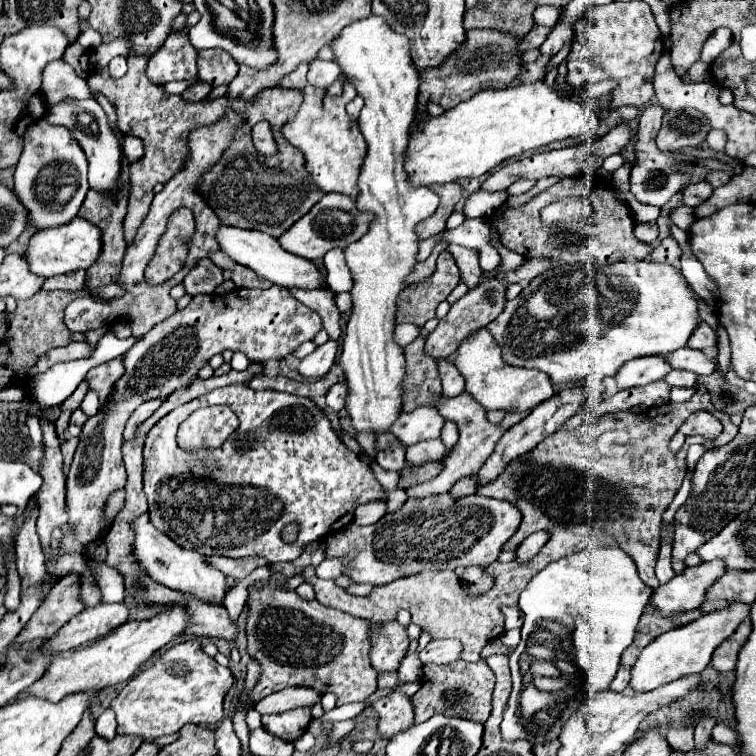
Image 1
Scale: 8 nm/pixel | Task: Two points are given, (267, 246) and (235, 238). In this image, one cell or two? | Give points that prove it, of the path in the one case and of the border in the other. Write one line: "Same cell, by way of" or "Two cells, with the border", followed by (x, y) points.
Same cell, by way of (248, 238)

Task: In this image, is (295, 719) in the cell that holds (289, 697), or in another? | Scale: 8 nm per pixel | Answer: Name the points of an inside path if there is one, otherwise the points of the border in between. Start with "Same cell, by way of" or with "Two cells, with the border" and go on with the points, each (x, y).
Two cells, with the border (262, 715), (284, 713), (294, 708), (310, 708)

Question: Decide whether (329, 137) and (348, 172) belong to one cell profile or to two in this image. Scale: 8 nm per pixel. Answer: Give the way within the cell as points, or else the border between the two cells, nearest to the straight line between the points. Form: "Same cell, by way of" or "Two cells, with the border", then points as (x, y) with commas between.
Same cell, by way of (350, 146)

